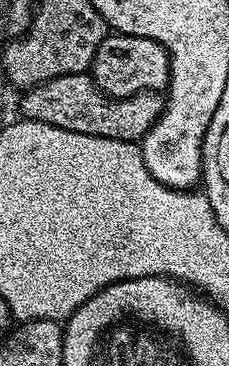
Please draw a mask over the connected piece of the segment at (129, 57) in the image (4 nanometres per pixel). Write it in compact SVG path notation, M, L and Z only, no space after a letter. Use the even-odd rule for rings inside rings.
M109 33L98 44L98 52L90 67L96 87L111 98L129 98L147 90L163 91L168 84L170 64L164 46L158 40L133 34Z

